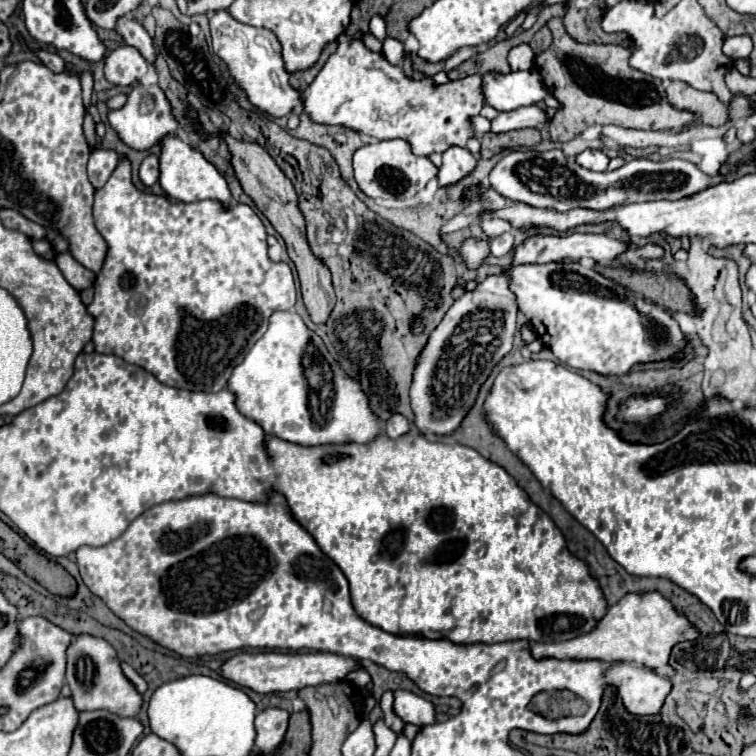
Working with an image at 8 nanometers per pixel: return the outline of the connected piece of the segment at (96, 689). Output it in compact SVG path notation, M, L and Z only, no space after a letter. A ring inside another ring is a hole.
M92 635L74 637L72 645L68 647L66 681L68 681L68 687L72 691L72 701L78 711L106 709L106 711L116 713L118 717L136 717L142 707L142 695L122 673L116 649L104 639L98 639Z

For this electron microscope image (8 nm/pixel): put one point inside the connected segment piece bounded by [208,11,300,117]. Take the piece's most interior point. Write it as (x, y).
(254, 58)

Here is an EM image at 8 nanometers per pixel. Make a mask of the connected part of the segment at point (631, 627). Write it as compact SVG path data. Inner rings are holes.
M646 593L646 595L626 595L616 605L608 609L608 613L596 623L592 633L584 633L580 637L574 637L572 641L560 641L560 643L530 643L530 653L536 657L536 661L544 657L556 657L556 659L598 659L598 661L628 661L634 665L646 665L656 669L660 675L670 677L674 671L668 665L668 657L672 651L672 645L678 641L696 641L698 631L696 627L686 619L680 617L672 603L662 597L660 593Z

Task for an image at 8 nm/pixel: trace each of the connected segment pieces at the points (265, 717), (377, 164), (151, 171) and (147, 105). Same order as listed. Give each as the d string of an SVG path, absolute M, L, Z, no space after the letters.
M264 709L256 715L256 747L264 753L270 755L278 751L278 747L284 741L286 729L288 729L288 719L290 713L284 709Z
M402 139L380 141L374 145L364 145L354 153L354 179L358 187L372 199L376 197L414 197L418 191L426 187L430 179L434 179L438 169L428 157L416 157L410 151L410 145Z
M148 155L142 165L140 165L140 171L138 171L138 177L140 181L146 185L146 187L152 187L158 177L160 177L160 171L158 171L158 157L156 155Z
M136 85L128 93L128 101L120 109L108 109L108 123L118 133L120 141L136 151L148 151L154 145L160 145L160 141L166 135L178 135L178 121L172 115L172 107L164 95L164 91L158 85L142 87Z

